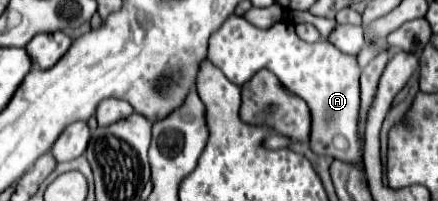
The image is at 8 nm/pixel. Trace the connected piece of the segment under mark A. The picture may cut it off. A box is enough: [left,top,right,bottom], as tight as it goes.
[209,16,361,162]

